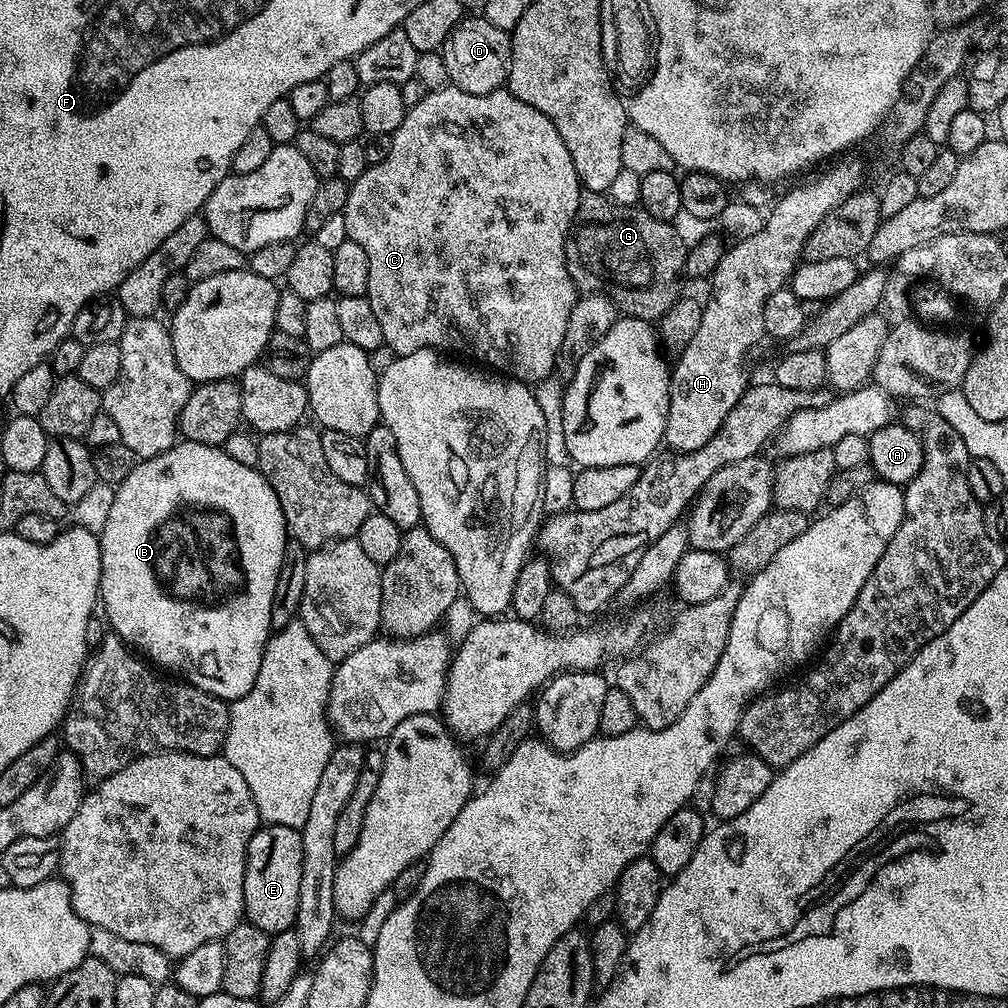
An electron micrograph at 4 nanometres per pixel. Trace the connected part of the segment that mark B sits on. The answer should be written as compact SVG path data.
M193 440L177 442L162 454L141 459L134 466L134 470L130 470L124 481L115 485L115 489L114 503L110 515L106 517L106 526L98 534L102 558L98 604L107 627L129 648L151 661L157 669L169 668L170 671L177 672L172 674L222 701L231 702L242 698L258 678L264 647L274 631L272 627L274 586L278 586L278 570L282 570L284 551L290 539L288 524L284 520L282 506L278 502L278 494L274 494L270 482L266 482L259 468L242 466L242 462L234 462L234 458L230 458L230 454L226 454L223 447L215 444L199 444Z

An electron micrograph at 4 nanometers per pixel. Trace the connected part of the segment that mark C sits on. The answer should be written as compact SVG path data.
M449 86L428 91L418 106L409 108L406 118L402 118L402 126L398 126L391 138L386 162L369 164L362 178L351 181L343 211L348 239L358 242L358 246L366 250L366 258L370 262L367 298L378 323L382 325L387 351L392 351L393 357L414 354L423 348L444 354L461 352L464 355L461 357L471 358L489 369L511 376L513 380L523 380L529 386L535 386L540 380L553 375L556 359L562 350L562 338L566 338L566 322L570 322L570 310L574 310L578 299L577 286L570 278L564 259L568 233L576 221L582 195L578 170L574 170L570 150L566 150L566 142L562 142L562 134L558 134L554 122L550 122L542 110L534 110L534 106L522 102L522 98L513 92L497 90L490 94L470 94Z

